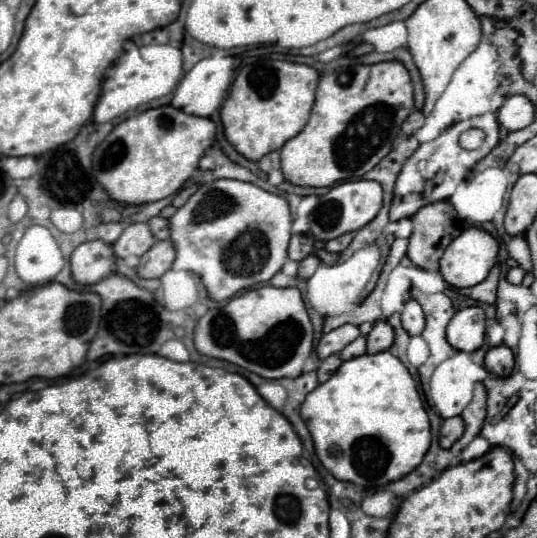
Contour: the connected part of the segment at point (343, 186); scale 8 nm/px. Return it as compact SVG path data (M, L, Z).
M360 179L360 181L348 181L348 183L340 183L336 187L332 187L320 201L318 209L312 215L312 227L310 227L310 235L314 239L322 239L322 241L330 241L340 237L342 233L348 231L358 231L362 229L366 223L370 223L376 213L382 207L382 185L378 181L368 181L368 179Z

